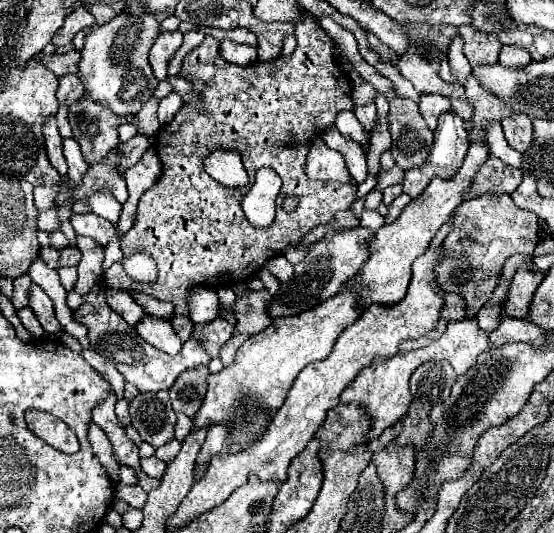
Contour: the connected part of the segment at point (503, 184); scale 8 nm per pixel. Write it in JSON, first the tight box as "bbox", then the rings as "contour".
{"bbox":[464,155,522,201],"contour":[[[488,155],[486,163],[478,169],[476,177],[472,179],[468,191],[464,193],[464,201],[478,197],[478,193],[512,193],[522,181],[522,171],[516,167],[506,165],[494,155]]]}

